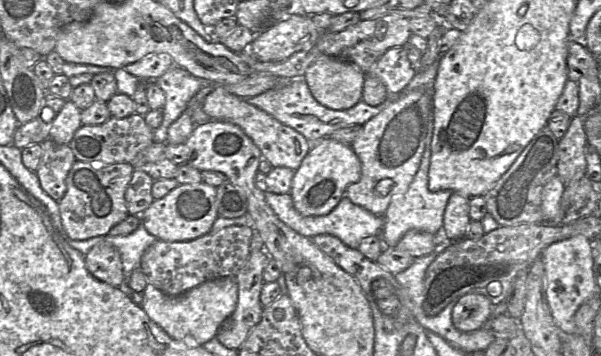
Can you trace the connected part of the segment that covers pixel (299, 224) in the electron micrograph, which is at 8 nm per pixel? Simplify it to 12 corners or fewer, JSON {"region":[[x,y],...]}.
{"region":[[264,191],[278,218],[302,236],[338,237],[357,249],[383,216],[345,195],[326,215],[305,216],[290,192]]}

